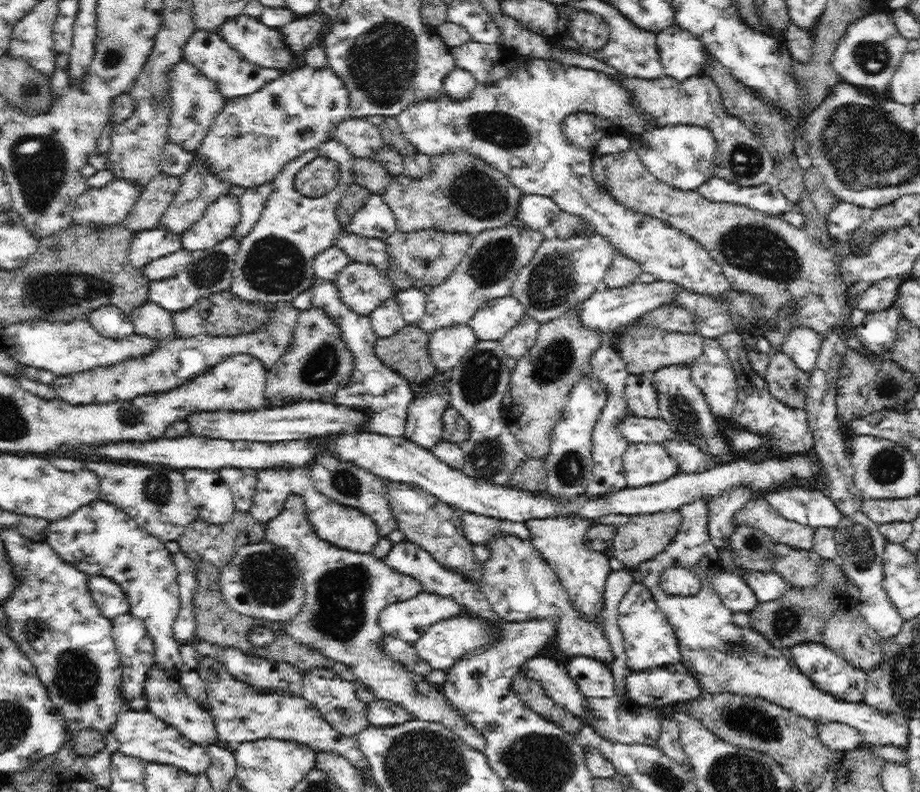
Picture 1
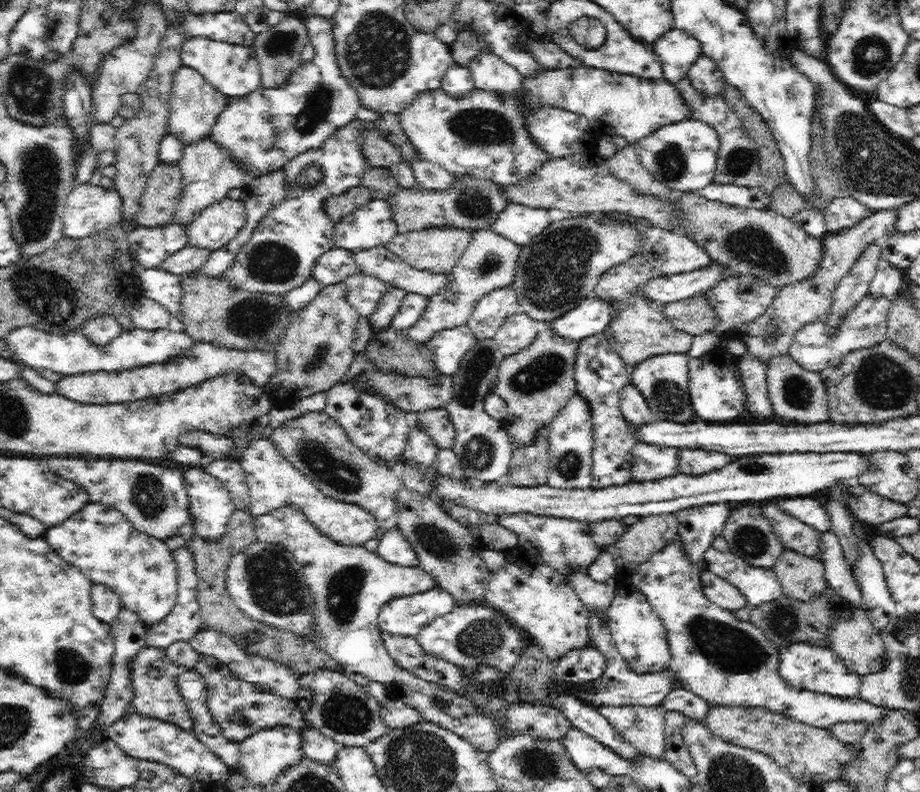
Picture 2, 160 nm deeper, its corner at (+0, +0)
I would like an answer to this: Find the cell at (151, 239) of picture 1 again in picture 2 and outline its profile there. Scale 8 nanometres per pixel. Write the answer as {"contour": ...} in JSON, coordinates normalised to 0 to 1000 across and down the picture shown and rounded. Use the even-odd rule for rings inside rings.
{"contour":[[[187,280],[172,287],[147,285],[140,289],[139,304],[143,324],[159,340],[173,340],[187,321],[205,312],[203,288]]]}

